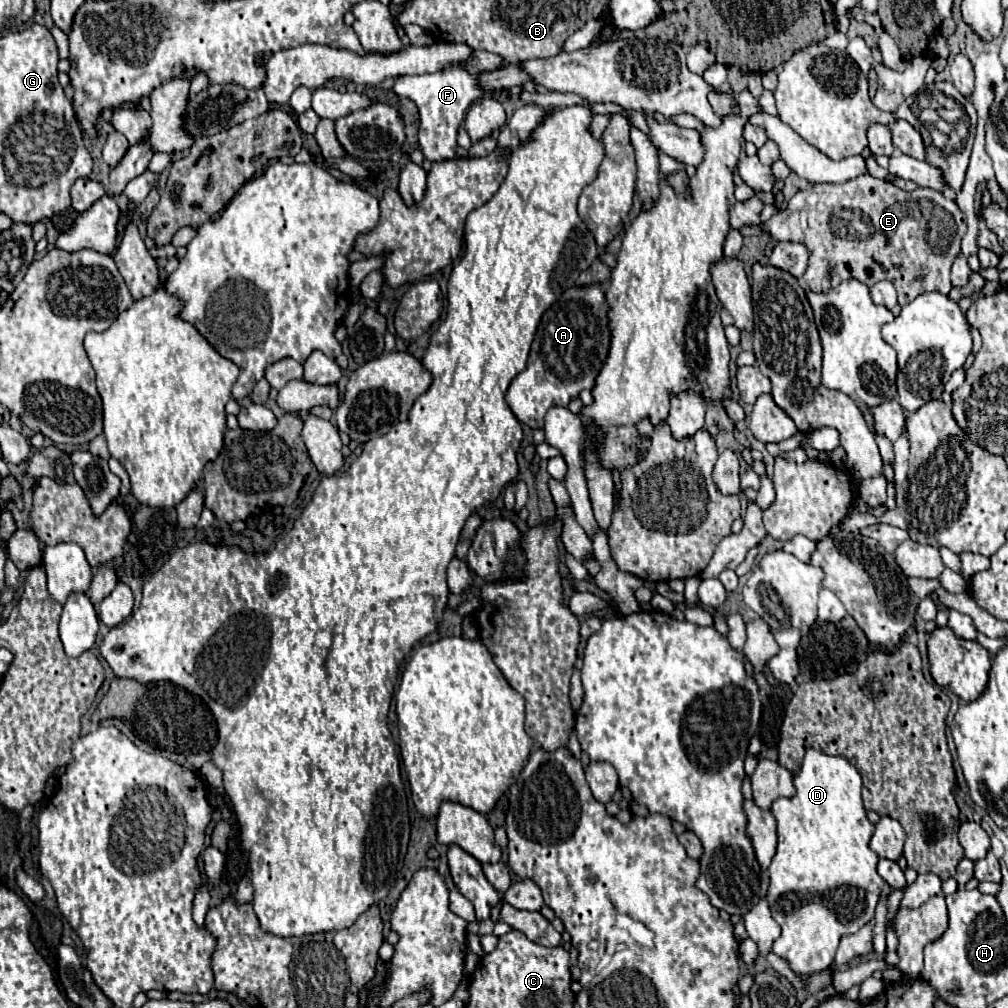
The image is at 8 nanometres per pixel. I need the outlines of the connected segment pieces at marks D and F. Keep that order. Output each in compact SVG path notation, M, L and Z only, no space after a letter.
M810 748L804 756L802 768L798 774L794 774L794 786L794 798L778 798L772 804L772 814L778 820L778 848L768 868L768 906L772 918L782 928L782 934L774 942L772 950L774 954L786 958L792 970L800 974L812 974L832 966L834 952L844 934L854 934L864 924L874 920L874 910L884 880L876 872L878 856L868 848L874 824L866 818L866 810L862 806L862 778L858 770L842 756L828 756Z
M444 68L444 72L424 74L424 76L400 76L394 84L394 92L398 96L410 98L420 110L420 148L424 158L430 162L440 162L454 158L456 150L456 132L466 116L466 110L474 100L482 96L482 88L478 86L478 76L468 74L462 68Z

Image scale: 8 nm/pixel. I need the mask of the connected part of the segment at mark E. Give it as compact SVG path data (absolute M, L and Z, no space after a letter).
M864 174L844 184L812 184L810 188L796 192L788 206L764 224L764 232L772 234L776 240L802 242L808 248L808 268L802 276L806 290L828 292L828 288L850 278L856 278L866 286L888 280L898 290L898 304L906 306L924 292L950 292L950 268L952 260L960 254L958 248L966 234L966 216L952 196L944 196L930 188L906 192L892 182Z

